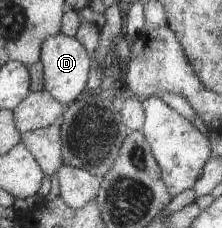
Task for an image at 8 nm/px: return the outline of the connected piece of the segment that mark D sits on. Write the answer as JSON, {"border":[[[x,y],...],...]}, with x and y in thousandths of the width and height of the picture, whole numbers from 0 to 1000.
{"border":[[[288,145],[212,162],[194,180],[176,268],[194,285],[194,360],[207,399],[230,408],[252,443],[288,447],[297,461],[351,439],[351,417],[387,390],[387,355],[405,346],[410,320],[405,241],[374,184],[342,158],[302,158]]]}

